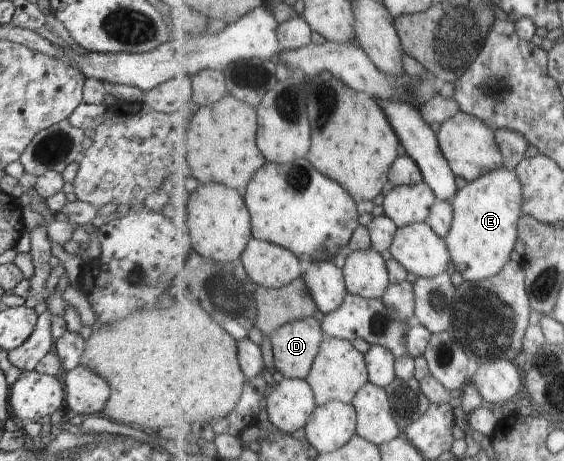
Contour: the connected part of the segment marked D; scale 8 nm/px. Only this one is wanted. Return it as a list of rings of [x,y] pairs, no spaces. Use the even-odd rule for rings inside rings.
[[[313,316],[281,326],[271,336],[277,369],[289,378],[308,378],[326,337],[322,321]]]

